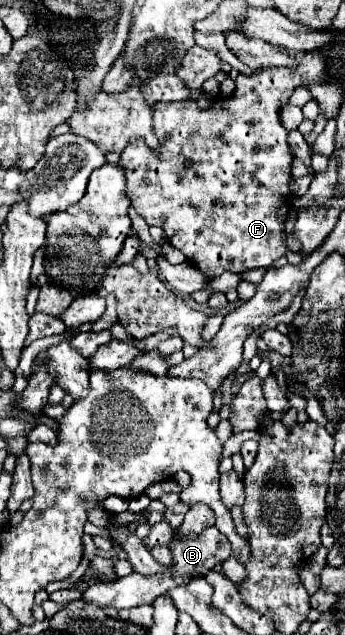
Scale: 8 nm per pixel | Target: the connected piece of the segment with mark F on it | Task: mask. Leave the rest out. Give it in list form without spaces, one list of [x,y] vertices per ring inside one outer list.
[[[294,51],[296,57],[300,57],[300,65],[296,65],[296,69],[258,69],[252,75],[238,75],[236,77],[236,89],[230,97],[216,97],[212,101],[210,107],[200,109],[196,105],[196,101],[178,101],[178,103],[156,103],[152,107],[152,127],[154,133],[160,141],[160,149],[158,153],[148,149],[148,145],[144,145],[144,141],[132,141],[126,145],[126,149],[122,151],[122,159],[120,163],[126,169],[126,179],[128,179],[128,197],[132,201],[132,207],[136,209],[136,213],[150,225],[150,227],[160,227],[166,235],[166,239],[180,249],[188,263],[192,263],[194,267],[198,267],[204,275],[208,277],[216,277],[222,275],[224,271],[232,271],[232,273],[244,273],[256,267],[272,267],[272,263],[282,257],[288,249],[286,243],[282,239],[284,233],[284,221],[286,215],[290,211],[290,165],[292,165],[292,153],[288,147],[288,131],[284,129],[282,121],[280,121],[280,111],[282,107],[288,103],[288,97],[292,95],[292,91],[304,83],[324,83],[326,81],[326,73],[324,73],[324,57],[320,57],[318,51]]]

